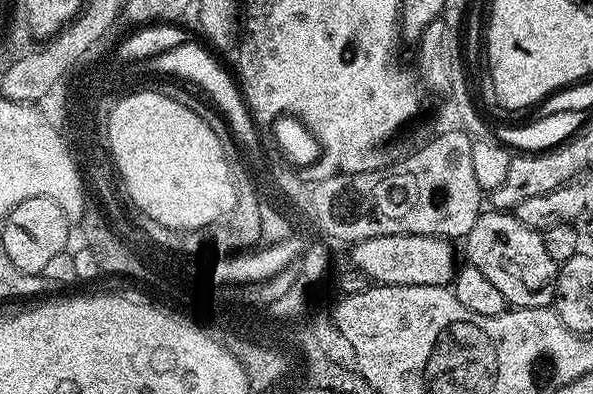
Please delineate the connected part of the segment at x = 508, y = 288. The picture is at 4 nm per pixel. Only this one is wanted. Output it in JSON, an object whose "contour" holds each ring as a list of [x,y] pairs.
{"contour":[[[487,210],[473,222],[473,228],[467,237],[464,237],[463,244],[467,252],[468,263],[477,266],[497,290],[508,302],[508,305],[517,308],[545,308],[554,301],[555,287],[558,286],[558,274],[560,265],[553,258],[549,258],[549,250],[545,250],[545,242],[542,235],[536,229],[525,226],[507,210]]]}

